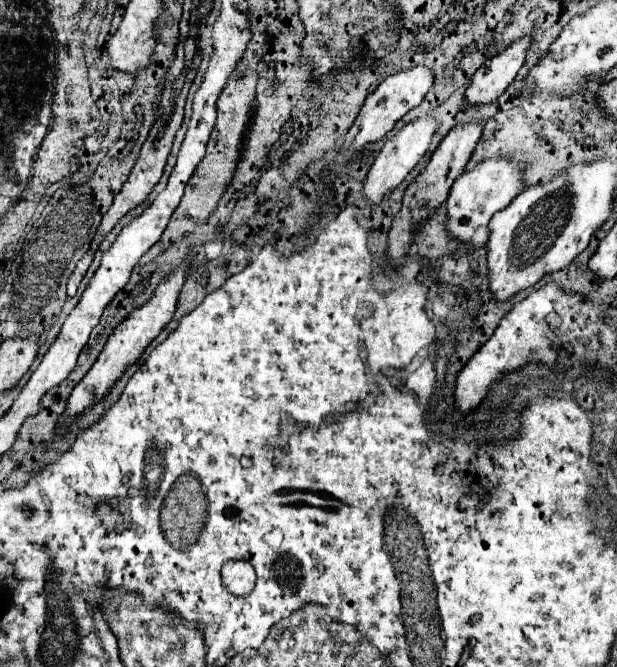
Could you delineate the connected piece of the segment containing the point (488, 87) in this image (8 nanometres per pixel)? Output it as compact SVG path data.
M526 34L514 40L508 48L488 58L472 76L472 84L466 90L468 104L494 102L516 78L518 70L526 62L526 52L532 48L534 34Z

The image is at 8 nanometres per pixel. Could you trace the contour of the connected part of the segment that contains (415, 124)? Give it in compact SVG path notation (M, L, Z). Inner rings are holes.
M430 114L422 116L422 118L416 118L412 122L408 122L406 126L402 126L392 138L386 140L386 144L382 146L380 154L376 156L370 172L368 172L368 178L366 178L366 184L364 184L364 192L366 192L366 198L372 202L372 204L378 204L390 190L394 190L406 176L408 172L420 162L420 158L428 152L430 148L430 142L434 138L434 132L438 128L438 122L436 118L432 118Z

